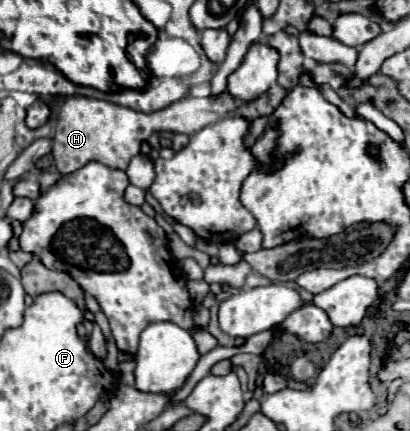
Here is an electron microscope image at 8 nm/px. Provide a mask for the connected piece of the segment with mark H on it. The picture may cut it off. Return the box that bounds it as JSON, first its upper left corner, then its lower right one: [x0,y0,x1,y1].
[50,91,236,173]

